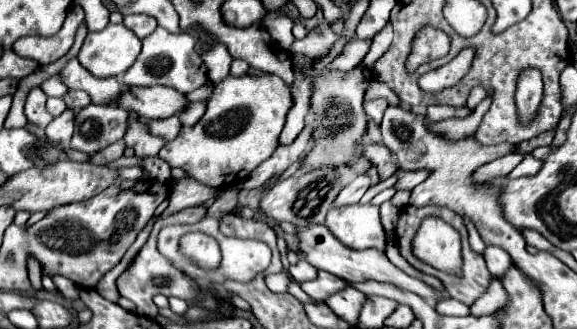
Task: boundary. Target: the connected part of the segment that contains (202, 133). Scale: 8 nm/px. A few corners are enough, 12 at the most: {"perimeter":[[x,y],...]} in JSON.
{"perimeter":[[275,74],[227,76],[159,156],[239,188],[293,106]]}

